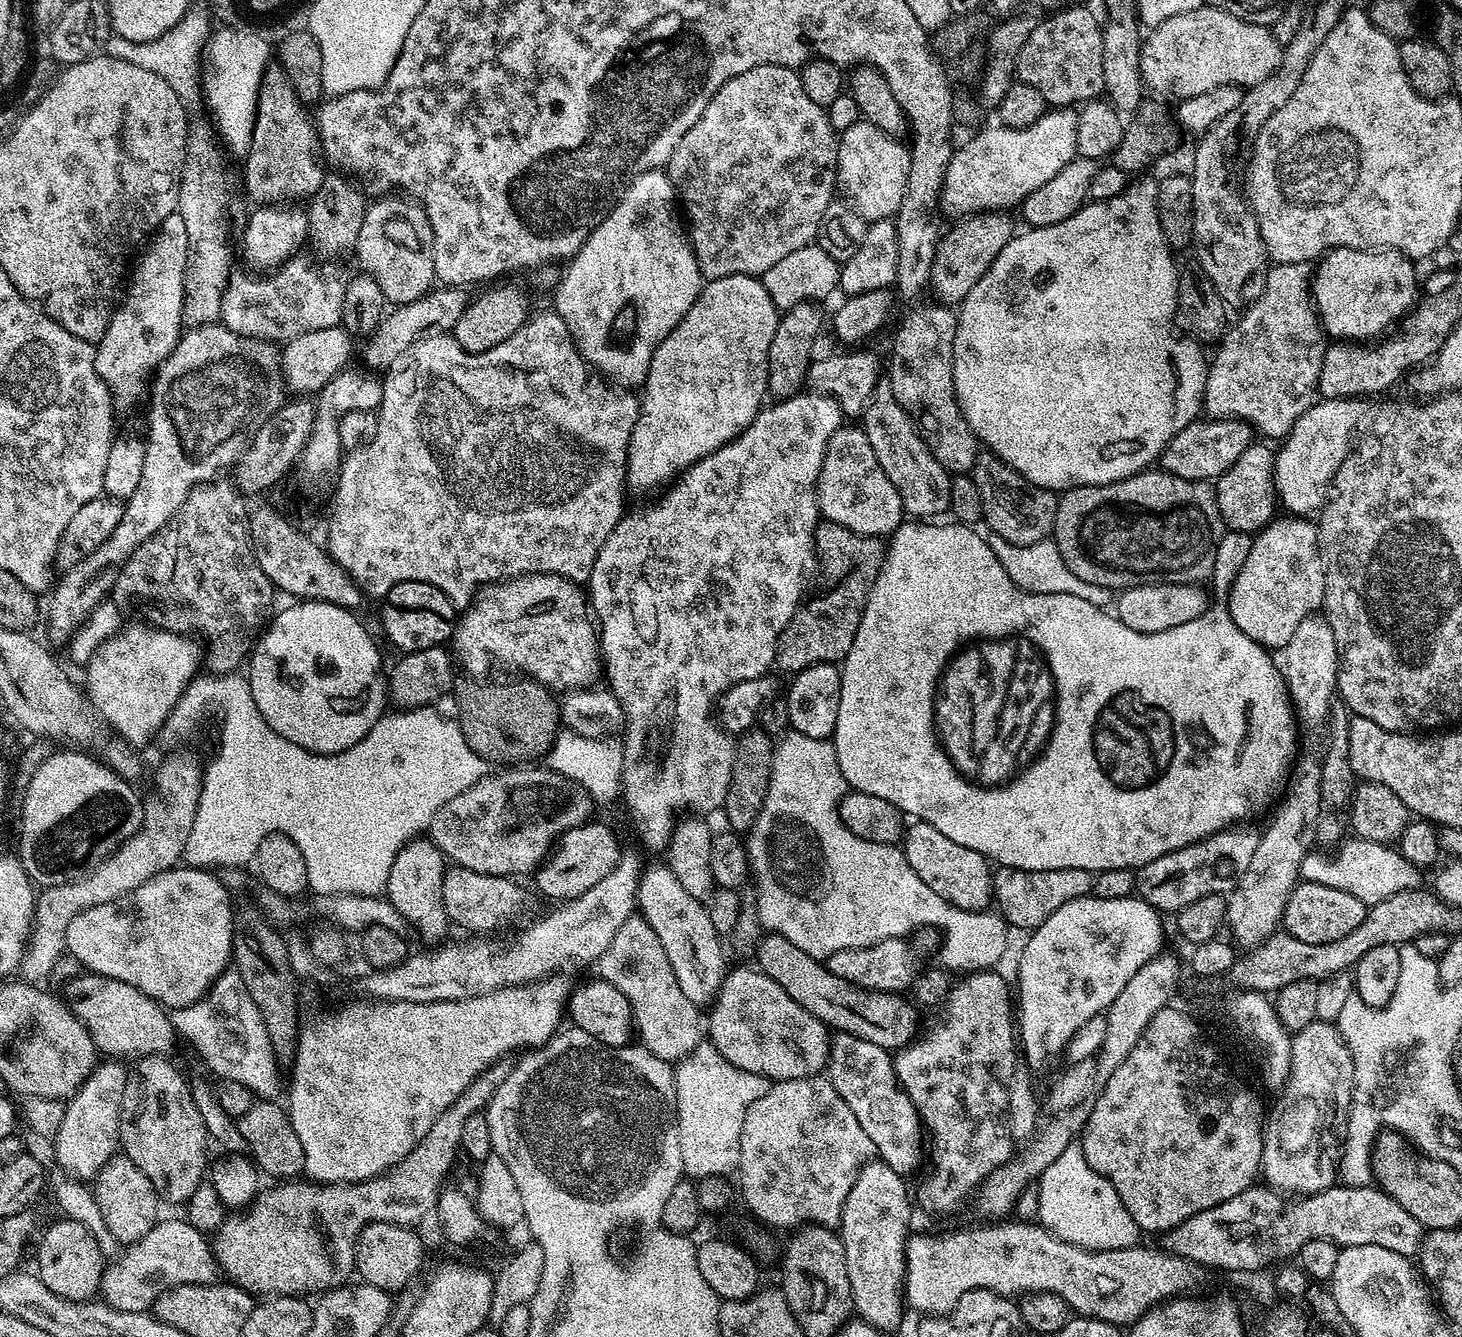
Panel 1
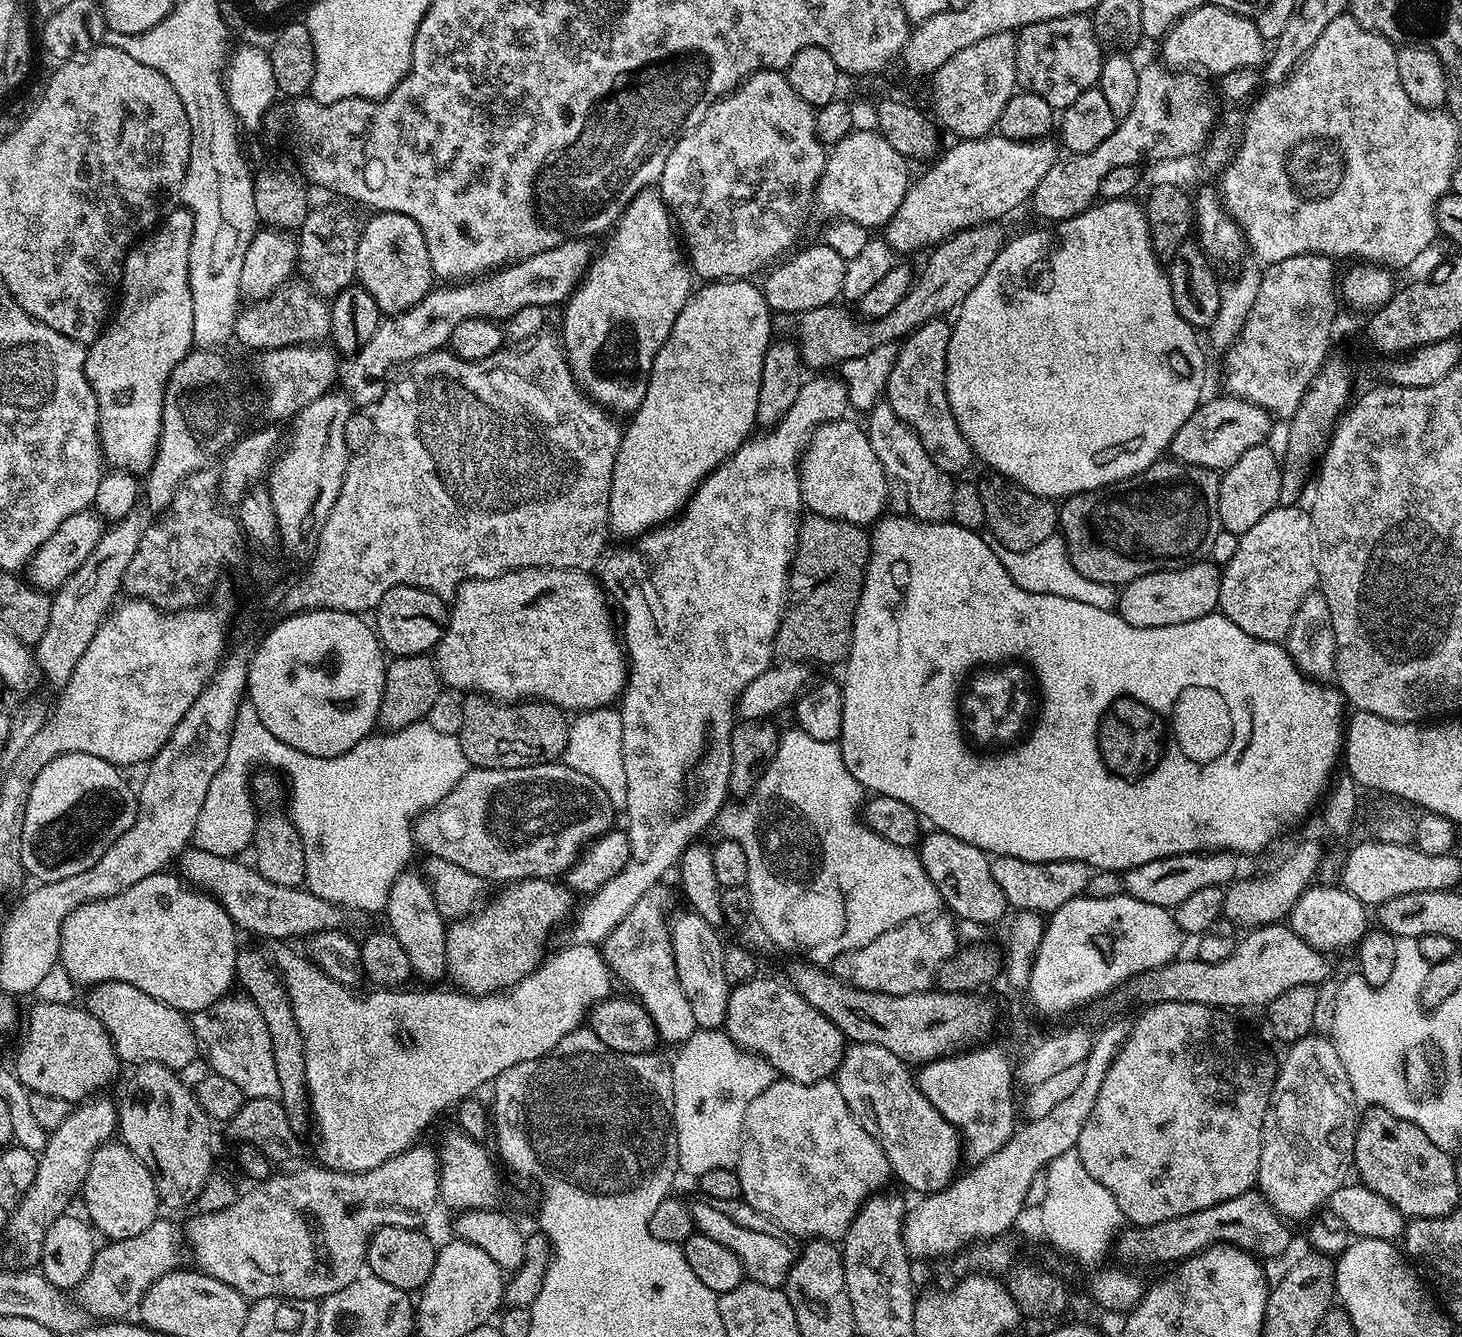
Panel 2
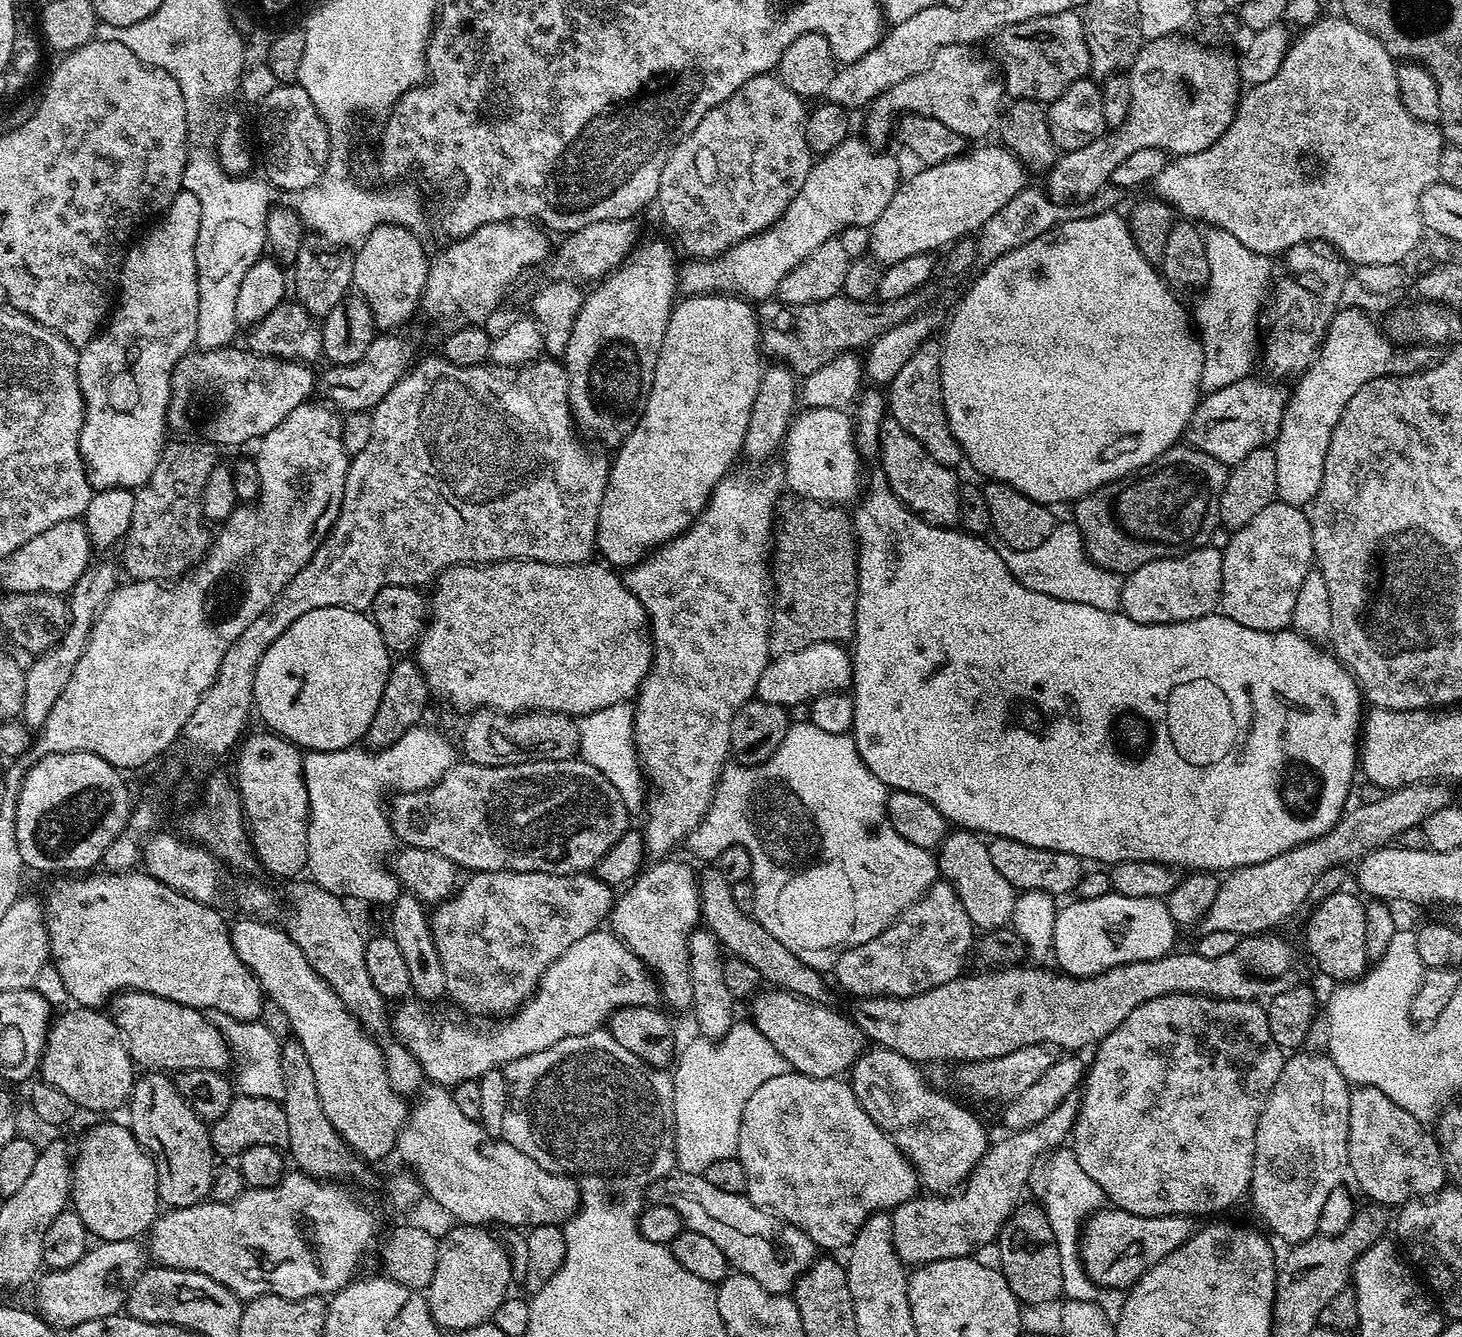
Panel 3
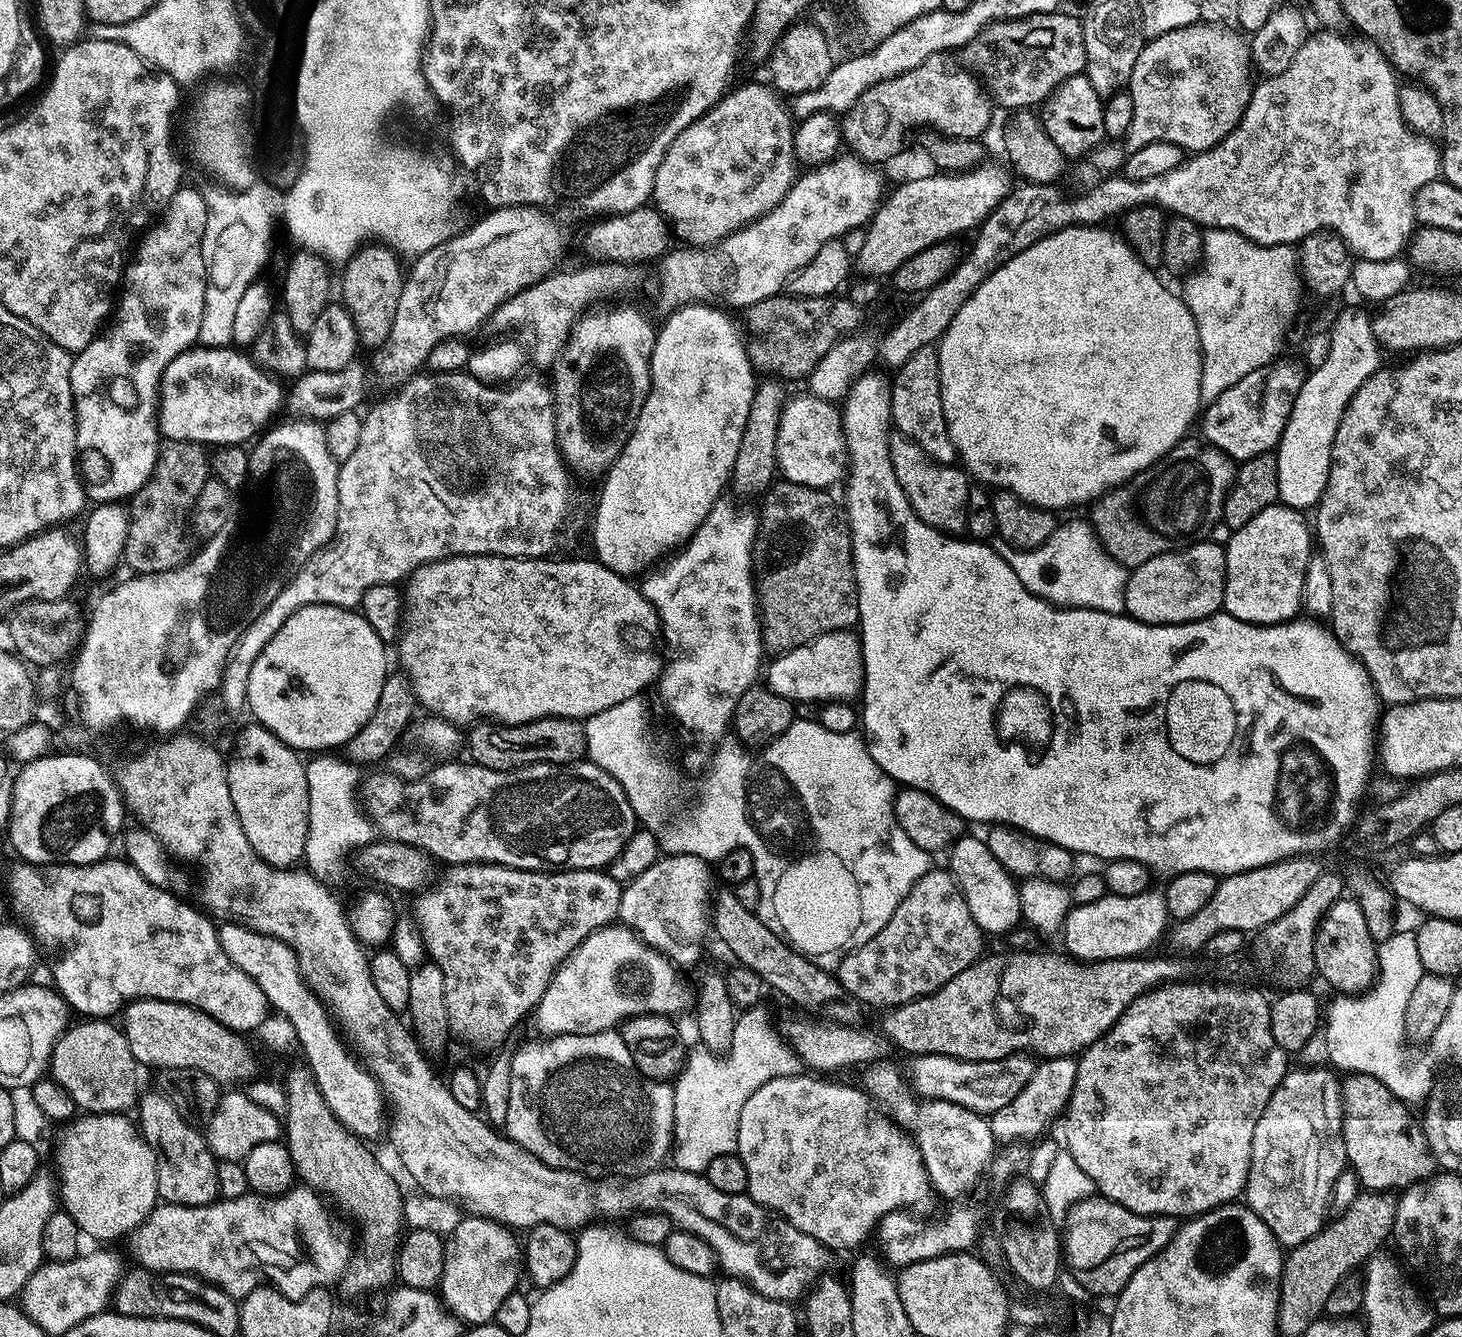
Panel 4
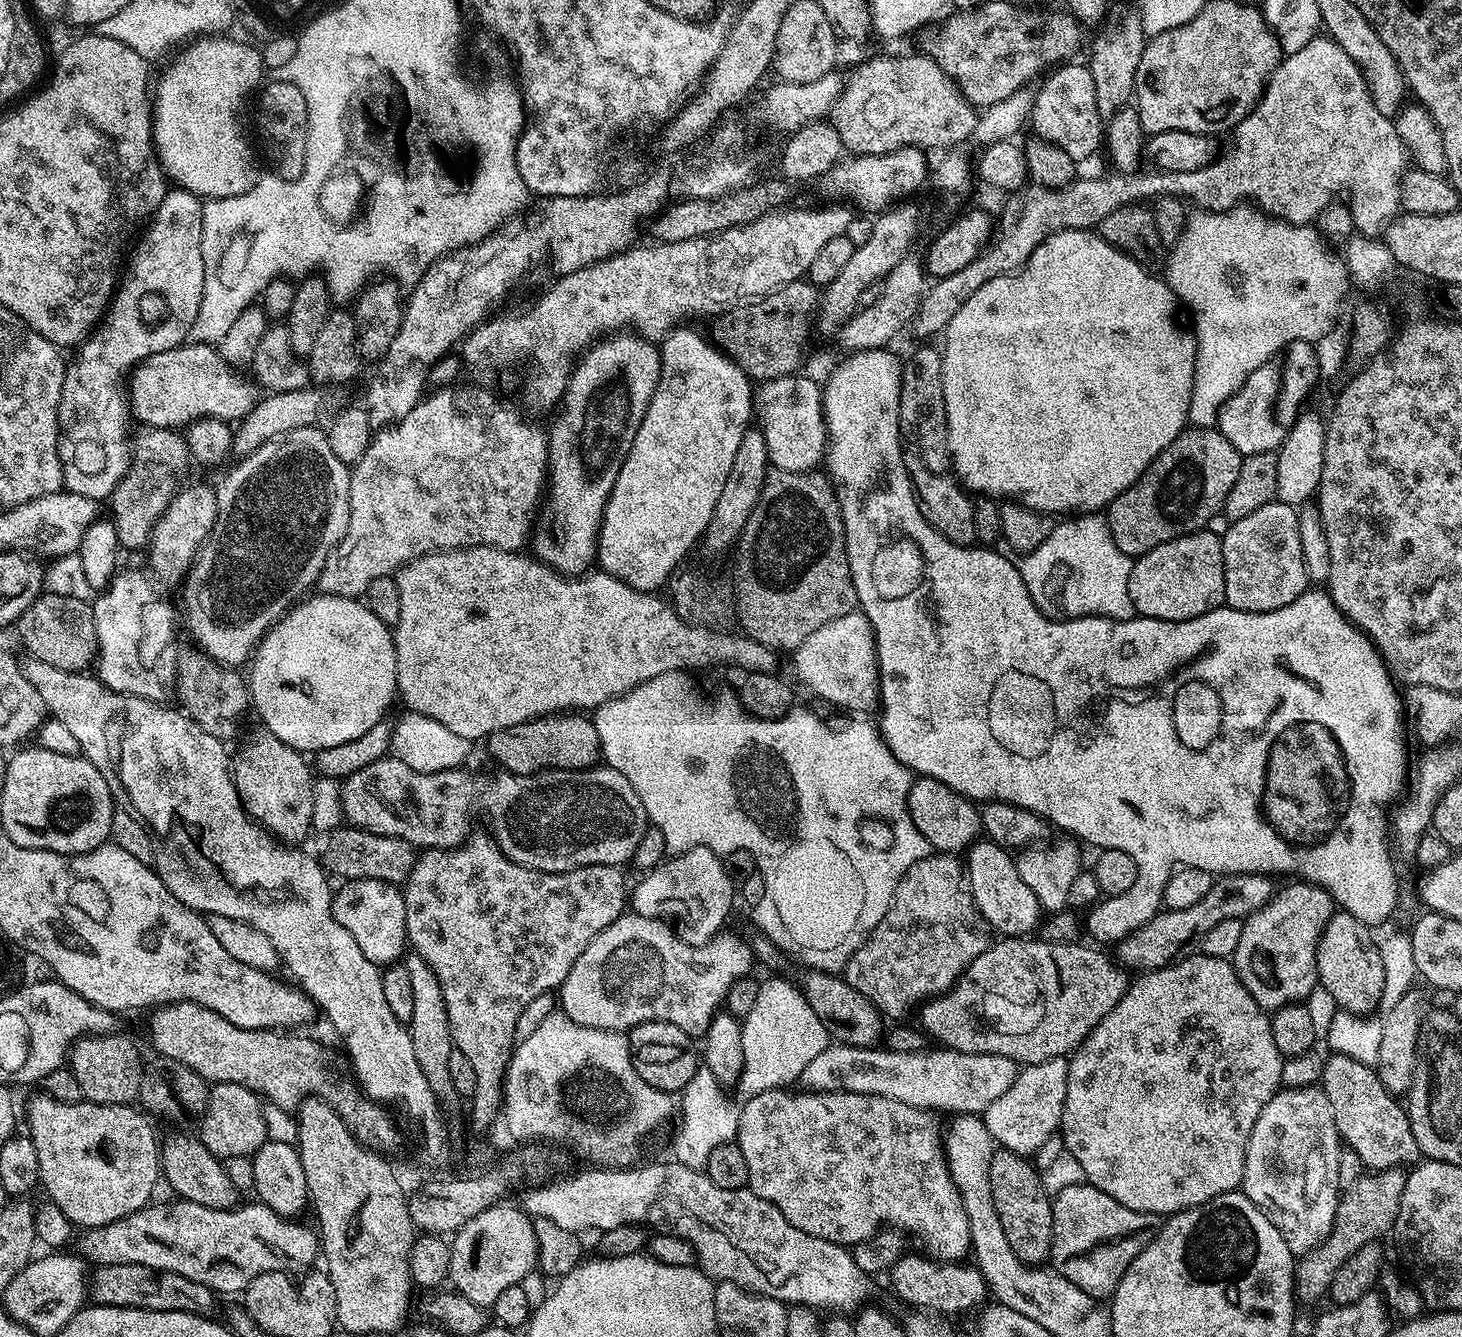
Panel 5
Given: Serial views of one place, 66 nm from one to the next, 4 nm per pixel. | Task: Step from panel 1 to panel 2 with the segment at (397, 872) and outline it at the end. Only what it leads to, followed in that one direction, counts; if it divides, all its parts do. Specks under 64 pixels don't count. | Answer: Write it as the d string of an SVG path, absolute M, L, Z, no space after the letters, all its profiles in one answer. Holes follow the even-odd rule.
M405 870L390 887L389 901L382 911L388 916L387 927L402 942L402 950L410 957L410 966L417 977L424 980L445 979L448 971L446 938L448 930L444 916L434 902L434 894L419 871Z

